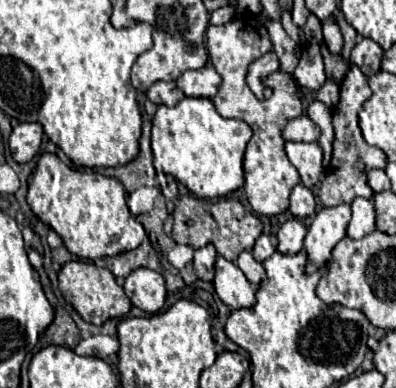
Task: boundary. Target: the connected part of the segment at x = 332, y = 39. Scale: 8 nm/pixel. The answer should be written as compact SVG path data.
M332 16L332 20L324 20L322 28L324 28L324 42L326 42L328 50L334 52L334 54L340 54L340 50L342 50L342 34L340 34L340 28L338 28L334 16Z

